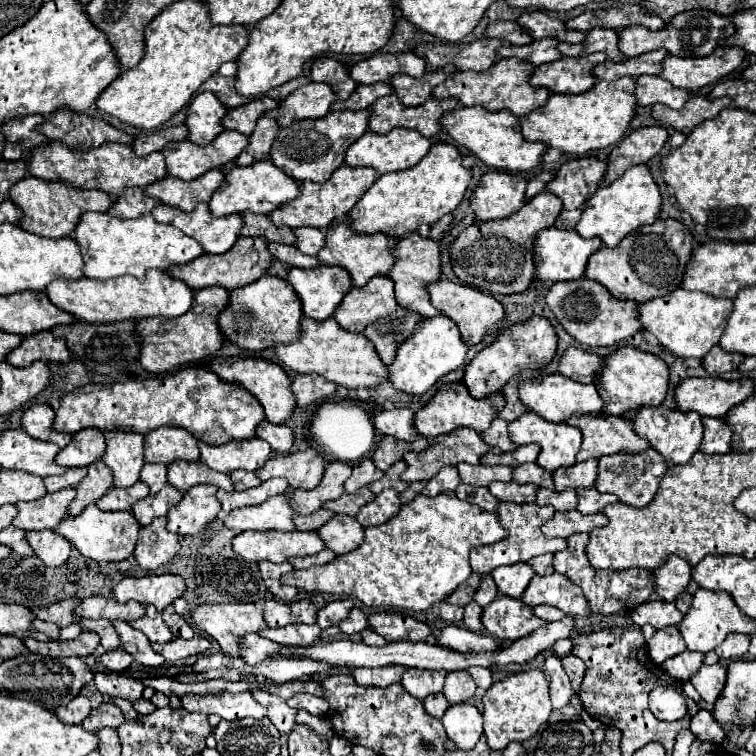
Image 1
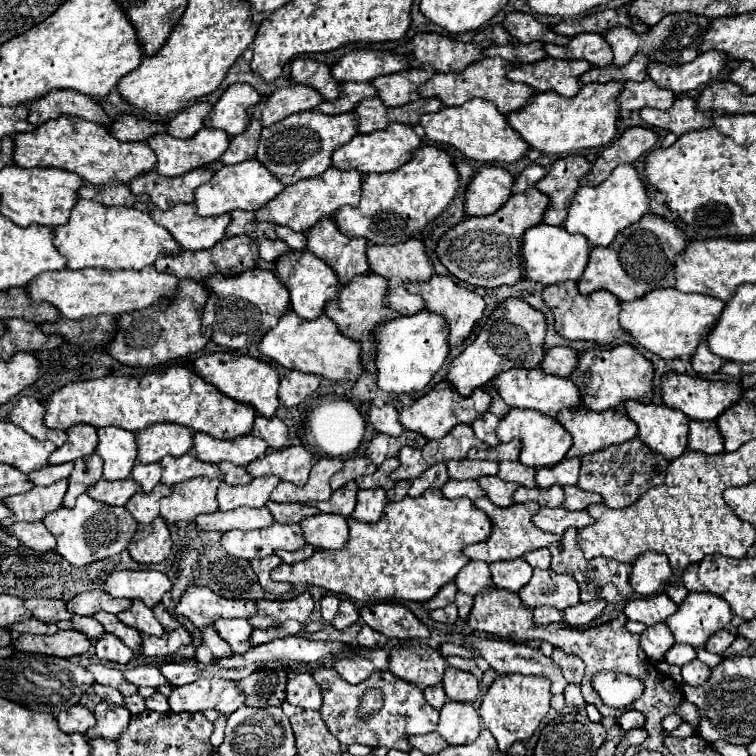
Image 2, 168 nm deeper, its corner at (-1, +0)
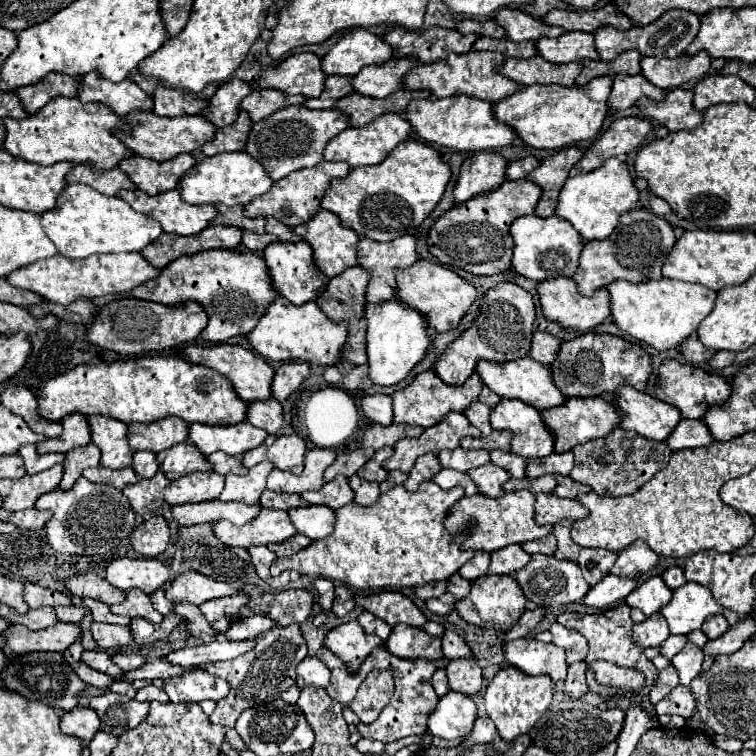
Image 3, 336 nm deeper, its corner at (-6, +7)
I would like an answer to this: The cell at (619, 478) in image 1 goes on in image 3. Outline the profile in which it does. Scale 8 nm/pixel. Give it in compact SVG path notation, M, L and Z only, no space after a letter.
M615 428L601 440L577 444L577 448L573 448L573 454L575 466L573 472L569 472L569 478L591 486L593 492L601 496L625 496L635 494L647 480L651 480L661 468L665 468L671 450L667 442L653 442L649 438L637 436L635 432L623 432L621 428Z

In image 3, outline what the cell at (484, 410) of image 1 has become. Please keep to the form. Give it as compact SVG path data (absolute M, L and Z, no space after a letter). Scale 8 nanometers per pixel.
M433 370L421 372L413 378L413 382L403 388L403 390L395 390L391 394L393 398L393 422L395 424L413 424L413 426L421 426L421 428L429 428L437 422L443 420L443 416L447 412L463 412L471 402L477 400L479 392L481 392L483 382L479 380L477 374L469 376L469 380L465 380L465 384L461 386L451 386L445 384L439 376L435 376Z

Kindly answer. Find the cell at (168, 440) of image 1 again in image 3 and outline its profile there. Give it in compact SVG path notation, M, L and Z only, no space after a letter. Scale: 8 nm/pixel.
M169 416L151 424L131 424L127 430L127 442L133 450L161 452L187 440L189 424L177 416Z

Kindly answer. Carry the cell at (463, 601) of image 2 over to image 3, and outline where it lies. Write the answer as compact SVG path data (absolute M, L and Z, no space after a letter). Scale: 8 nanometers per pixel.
M459 574L449 576L449 580L447 580L447 592L453 594L455 600L461 600L463 596L467 596L469 590L471 590L471 582L469 582L469 580L461 578Z

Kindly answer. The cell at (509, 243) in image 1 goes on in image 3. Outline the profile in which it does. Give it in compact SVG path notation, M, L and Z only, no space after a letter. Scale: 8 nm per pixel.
M505 180L499 188L477 194L463 204L455 204L451 210L441 214L427 236L429 252L445 266L463 268L477 276L491 276L511 268L513 238L509 226L513 220L525 214L533 214L541 198L541 188L531 180Z

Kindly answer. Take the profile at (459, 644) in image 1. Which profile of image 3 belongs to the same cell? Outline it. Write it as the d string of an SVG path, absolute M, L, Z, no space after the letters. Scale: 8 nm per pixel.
M519 638L505 644L505 658L525 674L547 674L553 682L565 680L567 662L565 650L555 644L545 644L529 638Z

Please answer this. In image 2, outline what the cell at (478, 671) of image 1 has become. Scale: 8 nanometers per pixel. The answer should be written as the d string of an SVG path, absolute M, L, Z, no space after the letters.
M446 657L450 667L462 669L462 671L470 671L476 679L482 679L482 669L476 665L474 659L464 659L464 657Z

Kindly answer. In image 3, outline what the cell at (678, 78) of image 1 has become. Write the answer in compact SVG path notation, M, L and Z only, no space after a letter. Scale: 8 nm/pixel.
M707 52L679 58L641 58L641 74L657 88L677 88L707 74L711 58Z

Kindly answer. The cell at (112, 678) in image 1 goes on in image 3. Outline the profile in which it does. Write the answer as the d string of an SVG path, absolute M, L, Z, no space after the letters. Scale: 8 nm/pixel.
M85 650L81 656L81 662L85 662L89 668L109 674L109 676L119 676L121 668L111 662L111 656L103 650Z

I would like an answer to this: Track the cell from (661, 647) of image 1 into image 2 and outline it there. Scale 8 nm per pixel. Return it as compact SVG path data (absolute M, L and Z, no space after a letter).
M656 623L652 627L648 627L642 635L640 635L640 647L644 649L644 653L654 659L654 661L662 661L664 653L674 645L674 635L668 631L666 623Z

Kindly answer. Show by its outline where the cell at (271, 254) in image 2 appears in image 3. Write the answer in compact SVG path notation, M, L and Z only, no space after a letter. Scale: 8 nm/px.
M243 230L243 238L241 238L241 244L251 250L251 252L261 252L267 244L275 242L277 238L269 236L269 234L255 234L255 232L249 232L249 230Z

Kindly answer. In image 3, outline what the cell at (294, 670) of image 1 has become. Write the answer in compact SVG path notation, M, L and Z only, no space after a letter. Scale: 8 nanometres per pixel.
M149 658L143 666L135 668L135 670L129 670L125 672L125 676L121 676L125 682L133 682L137 678L147 678L147 680L153 680L153 678L169 678L169 676L181 676L185 672L189 672L191 668L179 668L163 658Z

